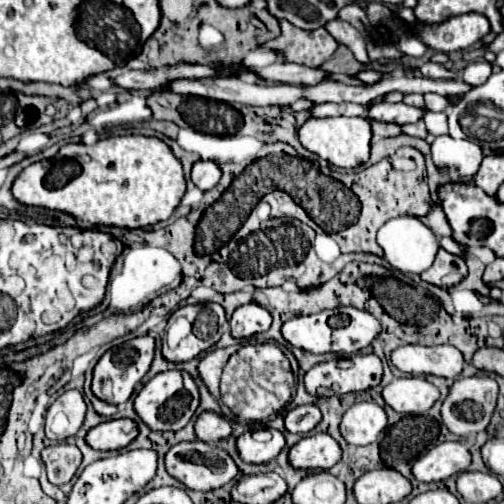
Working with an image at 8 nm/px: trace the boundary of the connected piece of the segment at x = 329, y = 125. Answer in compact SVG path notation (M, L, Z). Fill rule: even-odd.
M310 117L298 129L298 137L300 137L300 143L308 151L320 155L322 159L326 159L338 167L346 167L346 169L358 167L360 163L366 163L368 155L370 155L372 133L370 133L370 125L368 125L366 117L324 117L324 119Z

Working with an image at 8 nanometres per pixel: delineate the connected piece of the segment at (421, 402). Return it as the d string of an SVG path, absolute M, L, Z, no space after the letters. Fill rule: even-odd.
M400 377L384 387L382 397L394 411L420 415L434 405L434 401L440 397L440 391L426 379Z

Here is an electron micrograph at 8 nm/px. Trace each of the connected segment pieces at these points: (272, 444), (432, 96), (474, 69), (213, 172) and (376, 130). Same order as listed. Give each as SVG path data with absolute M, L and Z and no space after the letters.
M268 429L268 431L270 431L268 441L256 441L252 437L252 431L246 431L236 439L236 449L246 463L268 463L282 451L284 447L282 433L276 429Z
M426 93L424 103L426 103L428 111L444 111L448 107L448 99L442 95L436 95L436 93Z
M480 61L480 63L470 63L464 71L462 71L462 81L468 85L482 85L492 73L492 65L488 61Z
M198 161L192 167L192 181L202 191L208 191L208 189L216 187L220 177L222 177L222 169L214 161Z
M369 119L373 135L380 137L392 137L400 133L400 126L395 123L382 123L380 121Z

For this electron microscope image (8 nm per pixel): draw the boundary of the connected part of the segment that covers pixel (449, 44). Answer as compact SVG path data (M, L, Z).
M462 13L458 17L450 17L450 21L440 21L438 25L422 25L420 41L426 47L434 49L434 51L450 53L450 51L460 51L460 49L466 49L466 47L474 45L488 31L490 31L490 23L488 23L488 19L484 15L480 15L480 13Z

